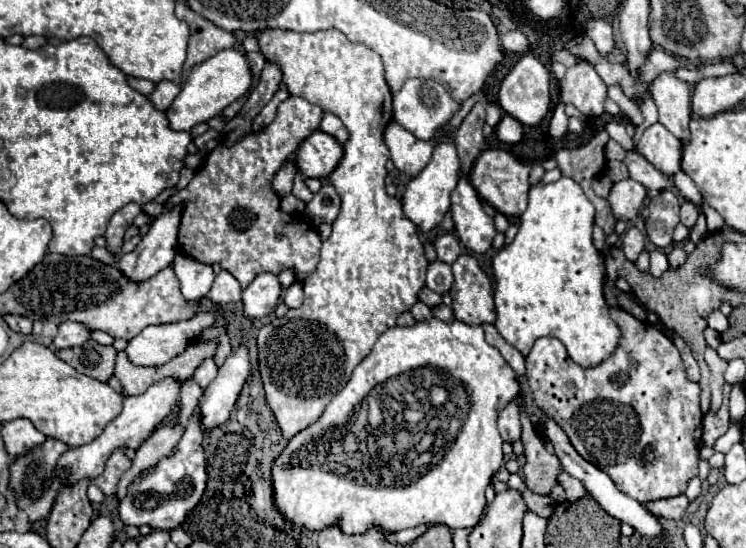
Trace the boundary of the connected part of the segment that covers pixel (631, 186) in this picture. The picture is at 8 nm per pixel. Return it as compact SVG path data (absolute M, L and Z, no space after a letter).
M625 179L613 183L607 201L611 203L615 219L633 221L645 203L645 197L647 197L647 189L641 183L633 179Z

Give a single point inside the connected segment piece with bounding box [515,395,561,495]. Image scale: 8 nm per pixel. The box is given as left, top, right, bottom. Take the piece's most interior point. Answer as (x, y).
(541, 467)

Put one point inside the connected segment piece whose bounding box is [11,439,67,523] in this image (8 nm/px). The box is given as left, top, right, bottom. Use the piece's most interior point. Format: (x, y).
(28, 474)

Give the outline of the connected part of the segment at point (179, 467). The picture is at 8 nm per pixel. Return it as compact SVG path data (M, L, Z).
M195 409L175 451L163 457L155 467L149 467L147 471L143 471L127 487L127 495L119 501L119 517L125 525L135 525L135 527L149 525L151 529L171 531L171 529L177 529L185 521L187 513L199 503L205 491L205 483L207 483L201 441L203 441L201 413L199 409Z

